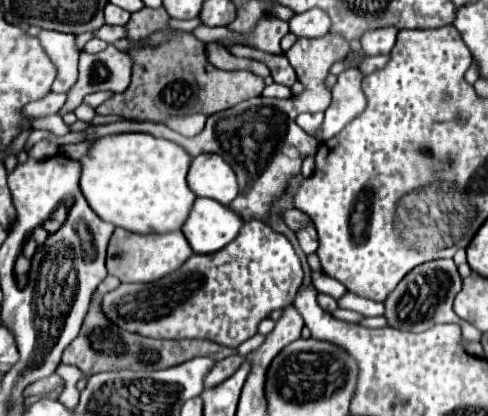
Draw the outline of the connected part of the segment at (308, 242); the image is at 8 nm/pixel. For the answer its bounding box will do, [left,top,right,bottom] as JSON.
[298,224,318,254]

